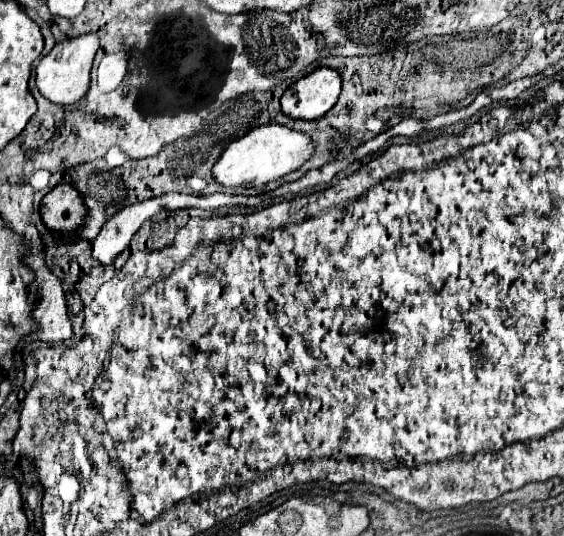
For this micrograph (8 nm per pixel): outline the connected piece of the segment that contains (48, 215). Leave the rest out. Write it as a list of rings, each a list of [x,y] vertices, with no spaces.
[[[58,184],[50,194],[44,196],[40,214],[50,230],[76,232],[86,214],[86,206],[70,184]]]

